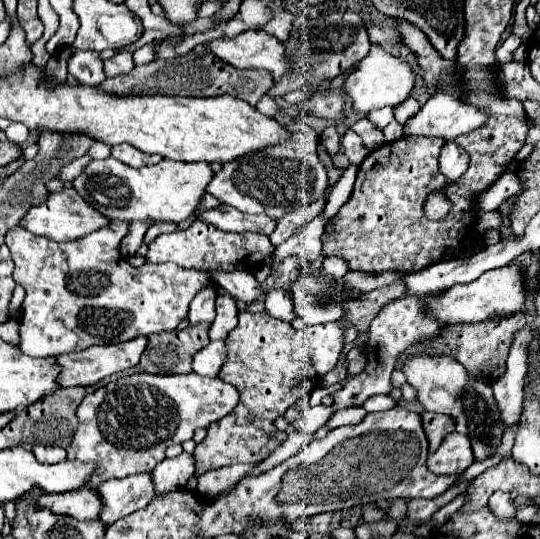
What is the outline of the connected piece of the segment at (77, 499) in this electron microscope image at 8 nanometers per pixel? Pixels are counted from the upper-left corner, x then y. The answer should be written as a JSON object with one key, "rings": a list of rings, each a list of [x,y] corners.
{"rings":[[[86,487],[78,491],[66,491],[62,495],[42,495],[38,505],[80,521],[98,519],[98,511],[102,511],[102,499],[98,499],[98,493],[94,489]]]}

